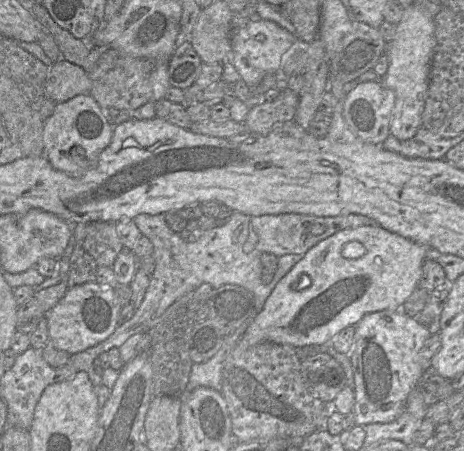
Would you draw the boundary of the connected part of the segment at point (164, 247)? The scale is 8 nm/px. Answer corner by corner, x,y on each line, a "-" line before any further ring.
234,212
229,221
204,231
195,242
184,241
178,233
173,232
165,221
164,214
138,214
133,218
141,234
153,245
155,269
150,276
143,301
129,320
139,316
144,319
143,330
147,332
157,323
163,313
184,294
194,291
203,283
218,288
224,284
239,285
254,295
255,313
259,313
266,299
276,287
261,280
262,253
272,253
276,257
287,254
305,255
320,241
345,229
376,225
371,218
360,214
324,217
306,214
278,214
251,216

